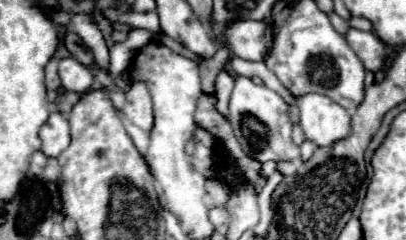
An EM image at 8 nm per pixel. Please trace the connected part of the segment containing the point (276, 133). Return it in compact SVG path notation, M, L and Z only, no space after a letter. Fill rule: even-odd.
M237 76L235 78L235 88L229 100L229 122L233 126L235 138L239 140L241 148L245 150L245 154L253 156L259 162L267 162L267 160L299 160L299 146L293 144L291 140L291 128L293 124L289 124L289 104L273 90L269 90L267 86L257 86L253 84L251 78L247 76ZM245 116L255 116L259 122L263 122L265 126L259 126L259 132L251 132L249 126L241 126L241 120Z

